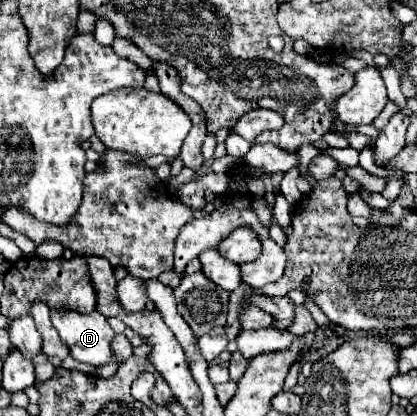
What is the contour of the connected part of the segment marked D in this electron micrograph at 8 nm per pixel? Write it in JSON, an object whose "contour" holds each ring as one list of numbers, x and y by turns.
{"contour":[[50,311,50,317,52,317,52,325,58,331,60,339,68,345,70,357,74,357,76,361,88,363,92,367,98,367,108,361,108,357,112,355,110,343,112,343,114,331,108,325,108,319,104,315,96,311,92,315,76,315,76,311]]}

